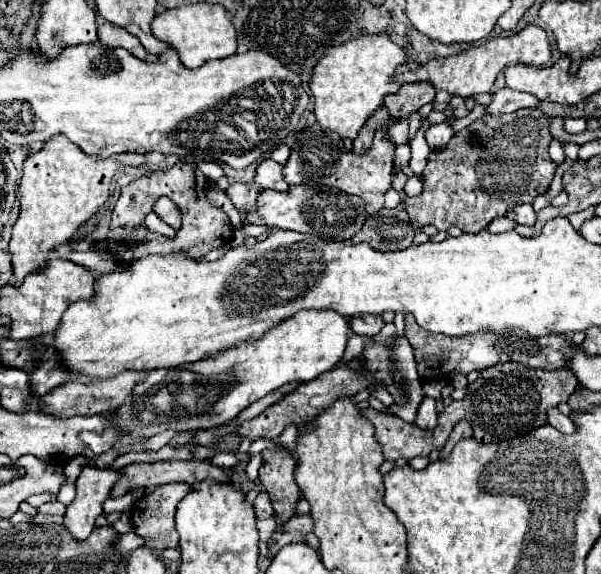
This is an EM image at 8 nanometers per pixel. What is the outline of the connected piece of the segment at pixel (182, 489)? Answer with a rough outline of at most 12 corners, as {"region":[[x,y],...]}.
{"region":[[157,485],[131,509],[155,551],[179,547],[175,509],[191,487]]}

